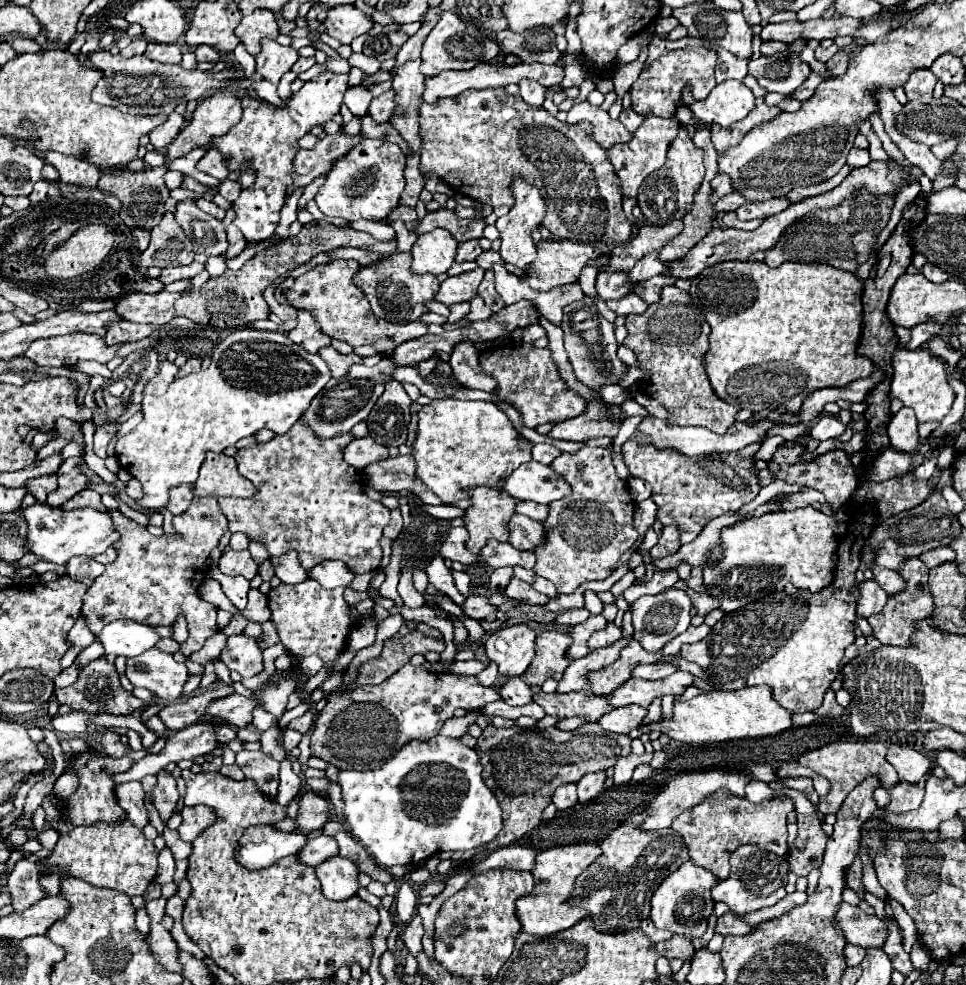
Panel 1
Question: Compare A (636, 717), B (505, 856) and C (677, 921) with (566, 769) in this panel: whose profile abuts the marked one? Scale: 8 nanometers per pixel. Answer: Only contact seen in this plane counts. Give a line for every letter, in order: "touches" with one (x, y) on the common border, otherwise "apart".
A: touches (610, 731)
B: touches (509, 845)
C: apart

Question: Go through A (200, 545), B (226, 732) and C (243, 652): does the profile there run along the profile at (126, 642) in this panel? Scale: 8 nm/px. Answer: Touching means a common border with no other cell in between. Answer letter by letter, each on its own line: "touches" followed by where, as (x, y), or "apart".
A: touches (125, 619)
B: apart
C: apart

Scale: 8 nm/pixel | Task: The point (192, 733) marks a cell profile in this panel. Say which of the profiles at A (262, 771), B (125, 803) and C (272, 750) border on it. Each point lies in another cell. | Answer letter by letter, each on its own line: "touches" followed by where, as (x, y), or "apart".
A: apart
B: touches (128, 781)
C: apart

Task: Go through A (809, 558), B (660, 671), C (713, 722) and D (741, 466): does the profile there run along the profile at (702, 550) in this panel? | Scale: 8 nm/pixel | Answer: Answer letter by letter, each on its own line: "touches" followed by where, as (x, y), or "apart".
A: touches (718, 542)
B: apart
C: apart
D: touches (708, 523)

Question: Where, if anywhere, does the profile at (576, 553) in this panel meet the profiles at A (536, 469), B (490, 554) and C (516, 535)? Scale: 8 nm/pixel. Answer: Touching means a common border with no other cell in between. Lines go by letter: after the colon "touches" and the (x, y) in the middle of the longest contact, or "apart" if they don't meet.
A: touches (564, 482)
B: touches (535, 559)
C: touches (543, 537)

